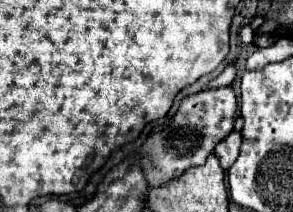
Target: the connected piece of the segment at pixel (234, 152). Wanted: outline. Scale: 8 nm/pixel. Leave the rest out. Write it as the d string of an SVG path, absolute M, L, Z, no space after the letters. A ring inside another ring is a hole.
M233 131L227 139L223 139L223 141L215 147L215 155L217 155L217 159L221 161L221 167L223 167L223 169L229 169L229 167L235 163L237 155L239 155L239 145L241 145L241 133Z

